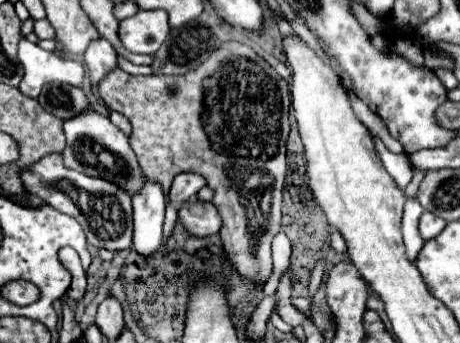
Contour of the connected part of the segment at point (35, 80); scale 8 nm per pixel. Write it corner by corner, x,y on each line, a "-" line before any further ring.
22,39
18,45
18,59
24,65
24,79
22,79
19,90
26,96
37,98
42,90
42,87
48,83
70,84
80,87
80,83
84,79
84,66
81,63
72,61
62,57
60,53
52,53
52,51
44,51
42,47

